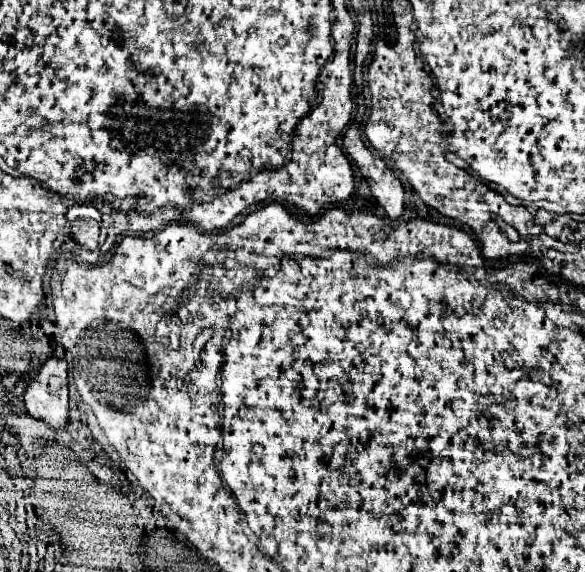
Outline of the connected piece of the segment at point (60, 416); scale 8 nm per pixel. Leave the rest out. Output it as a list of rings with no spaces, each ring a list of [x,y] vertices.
[[[49,359],[31,379],[25,391],[25,407],[33,419],[43,421],[55,431],[69,423],[69,391],[67,391],[67,363],[63,359]]]

